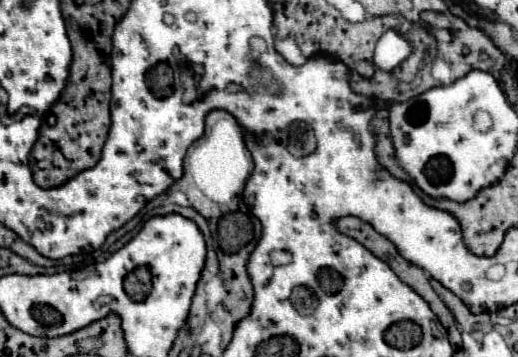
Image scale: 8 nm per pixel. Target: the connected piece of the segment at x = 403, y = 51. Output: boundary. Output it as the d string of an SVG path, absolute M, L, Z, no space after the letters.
M389 30L379 40L379 68L383 72L393 72L409 58L411 52L413 46L401 32Z

